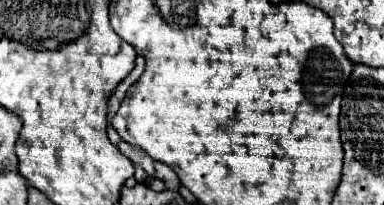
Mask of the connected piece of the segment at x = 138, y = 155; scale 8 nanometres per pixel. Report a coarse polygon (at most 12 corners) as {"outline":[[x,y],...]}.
{"outline":[[126,142],[118,148],[132,164],[142,166],[154,176],[154,160],[142,148],[132,148]]}

